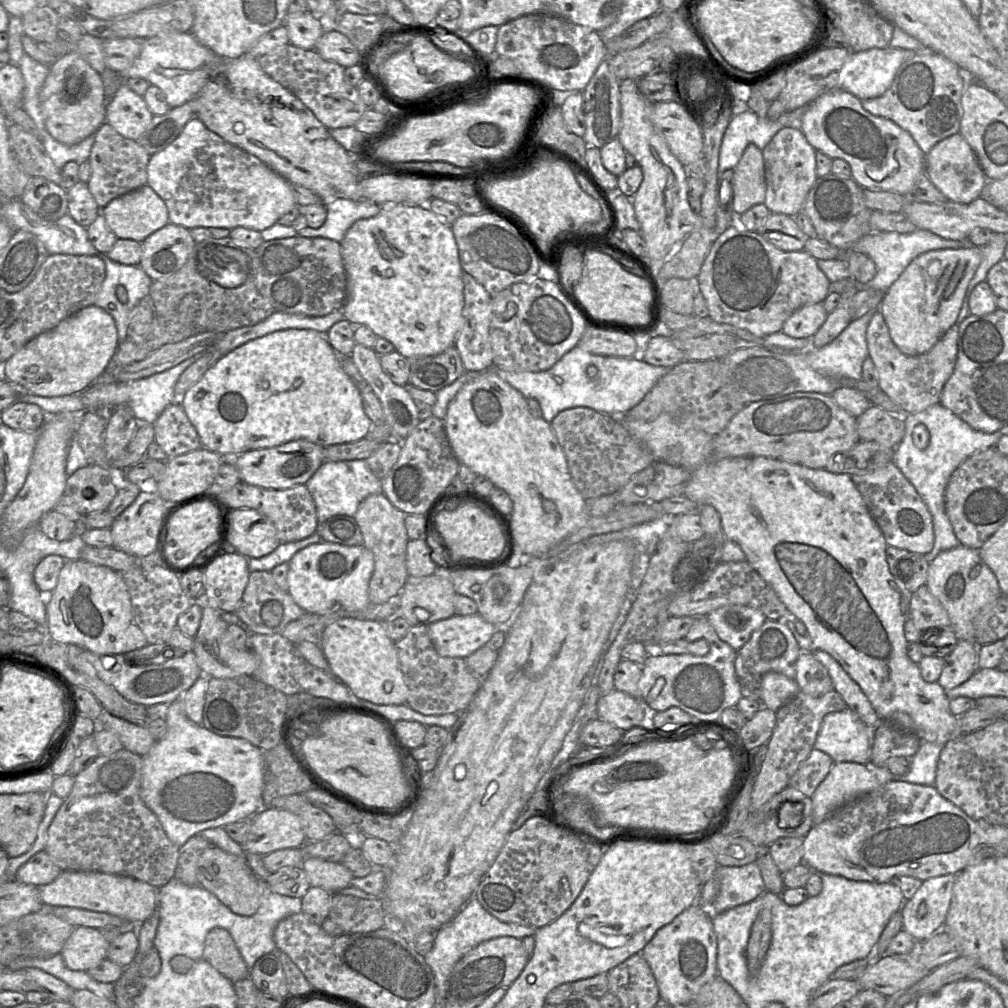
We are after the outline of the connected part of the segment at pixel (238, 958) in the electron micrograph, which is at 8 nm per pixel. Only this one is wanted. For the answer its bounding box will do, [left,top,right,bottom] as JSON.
[204,927,249,983]

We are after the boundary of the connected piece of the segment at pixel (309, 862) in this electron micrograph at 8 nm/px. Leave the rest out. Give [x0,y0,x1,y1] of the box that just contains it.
[301,858,352,893]

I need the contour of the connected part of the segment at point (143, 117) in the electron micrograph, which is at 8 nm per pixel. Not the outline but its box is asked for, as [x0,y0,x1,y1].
[106,81,153,140]

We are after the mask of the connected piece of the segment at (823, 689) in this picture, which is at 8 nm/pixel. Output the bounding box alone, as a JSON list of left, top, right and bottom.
[795,652,834,697]

